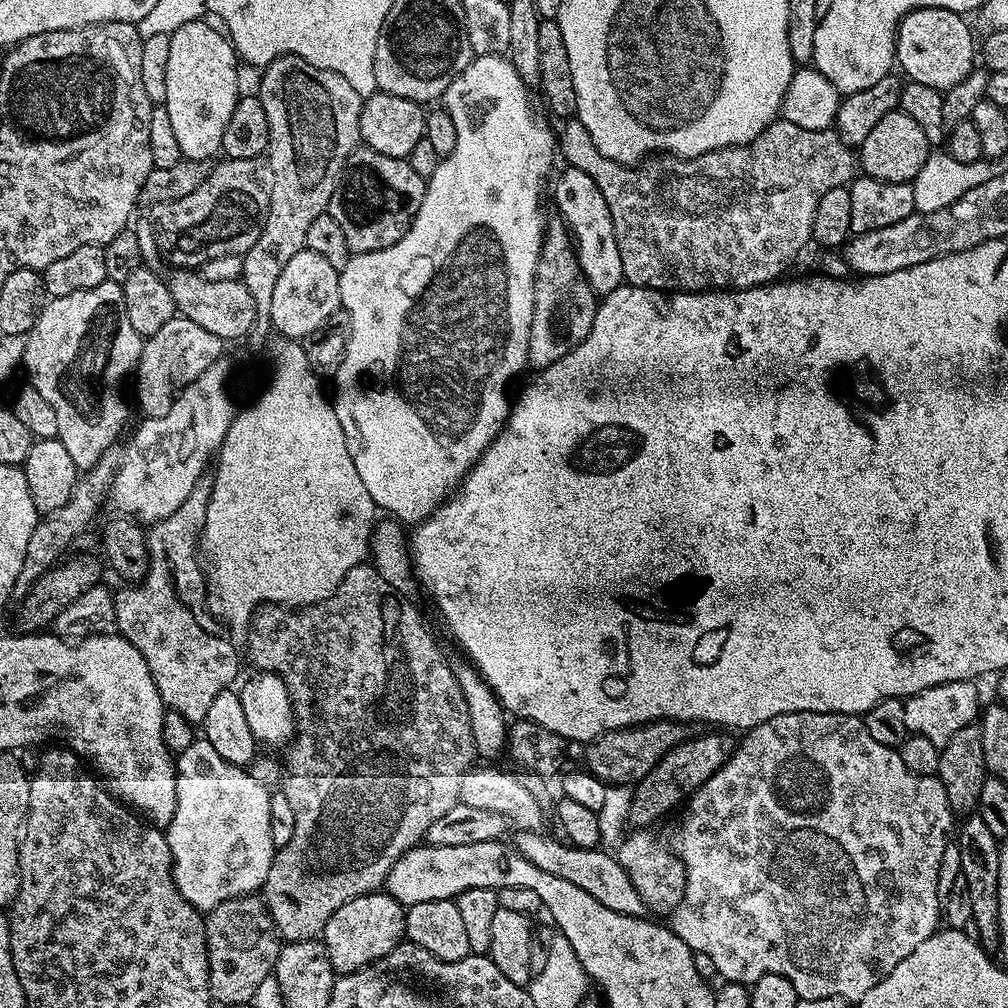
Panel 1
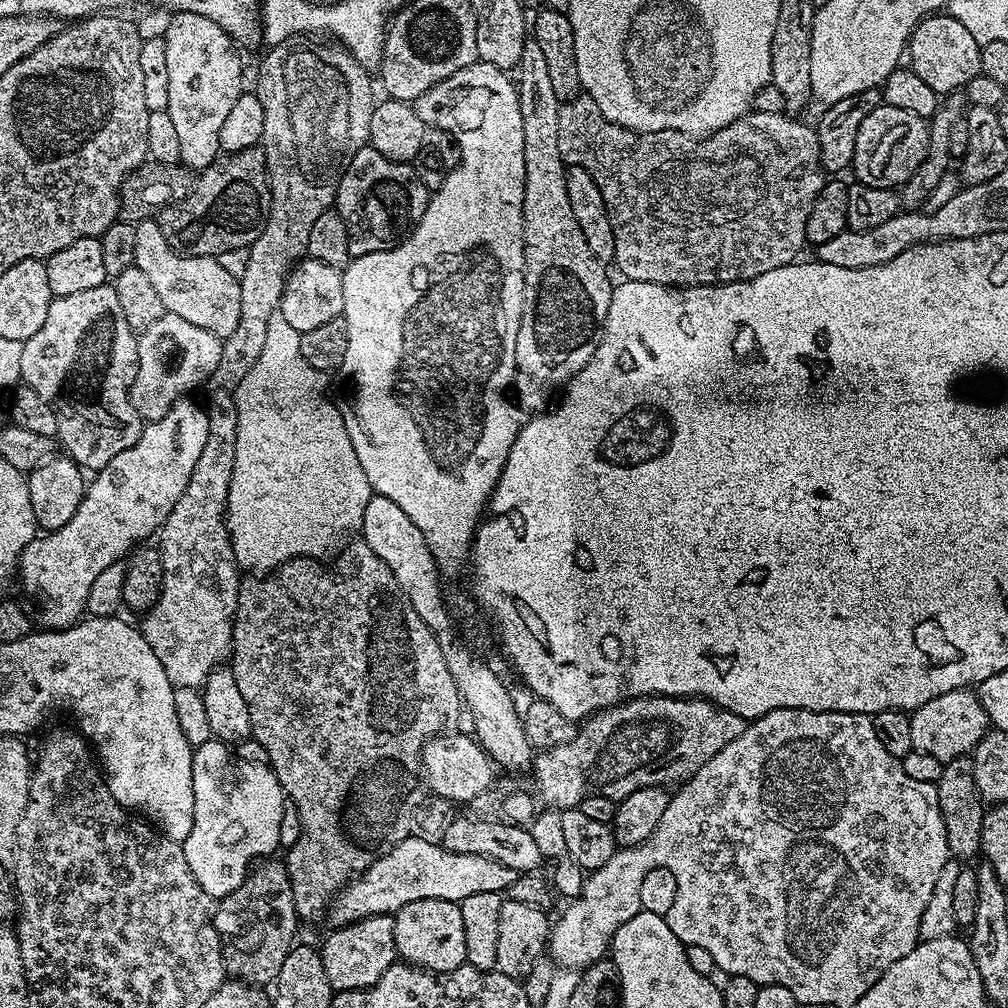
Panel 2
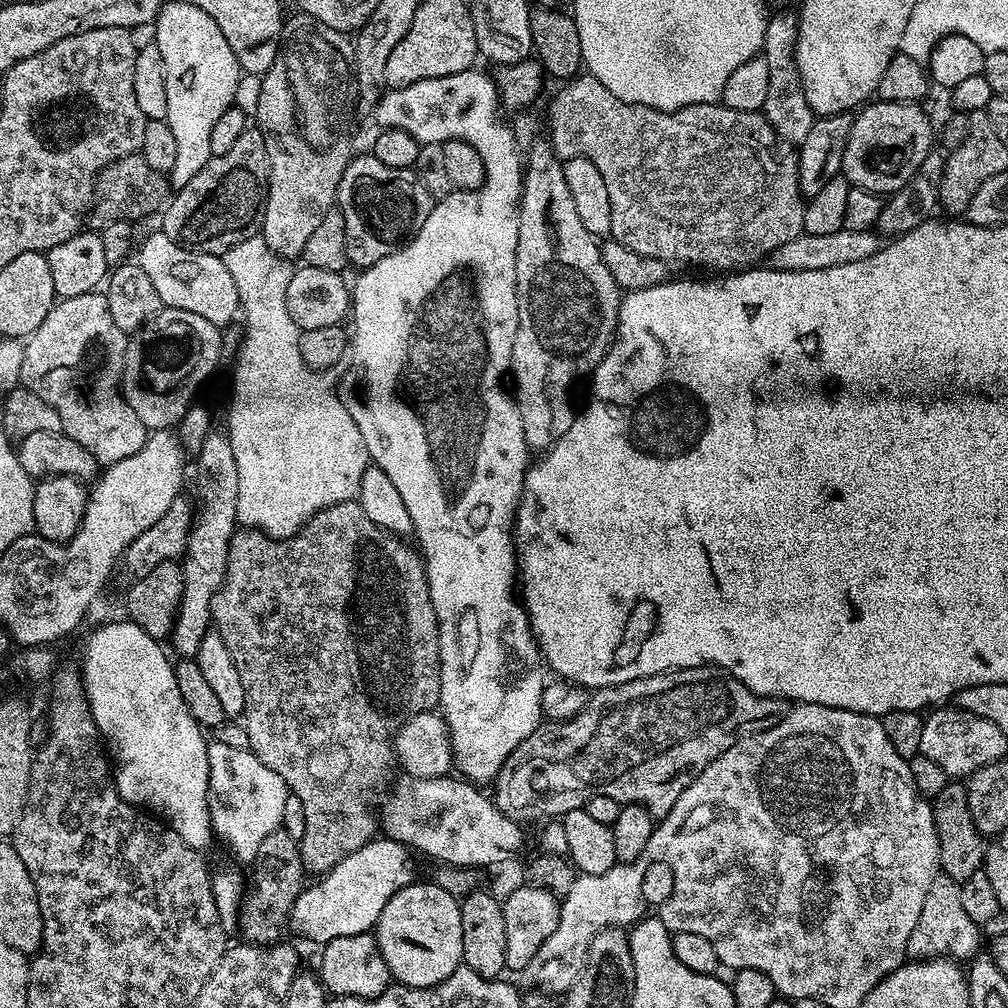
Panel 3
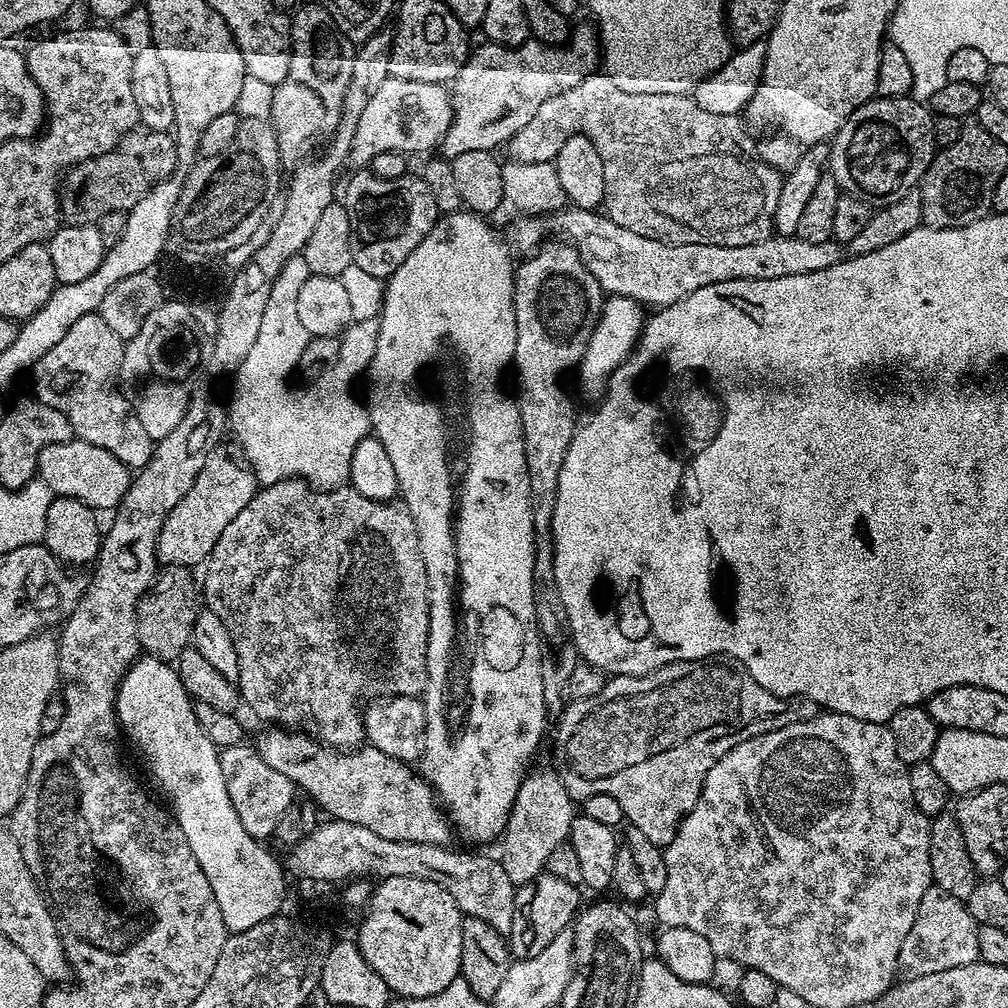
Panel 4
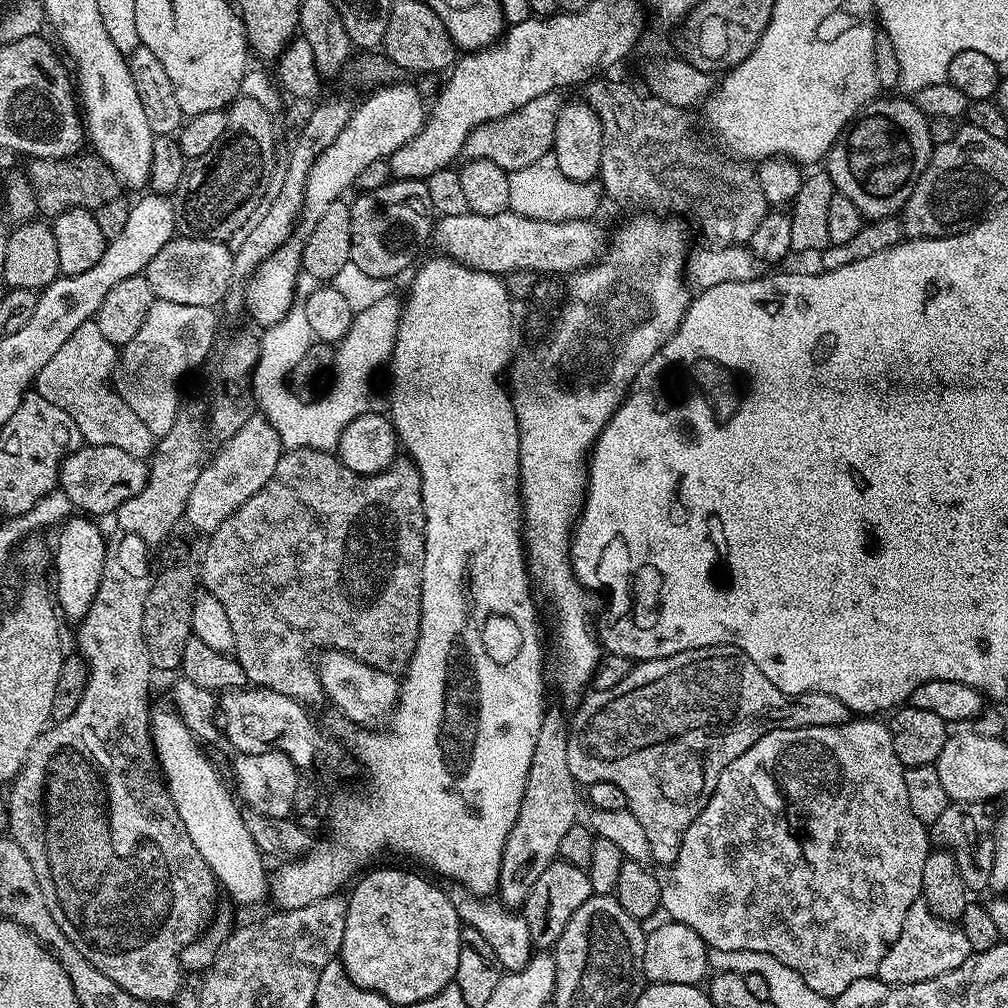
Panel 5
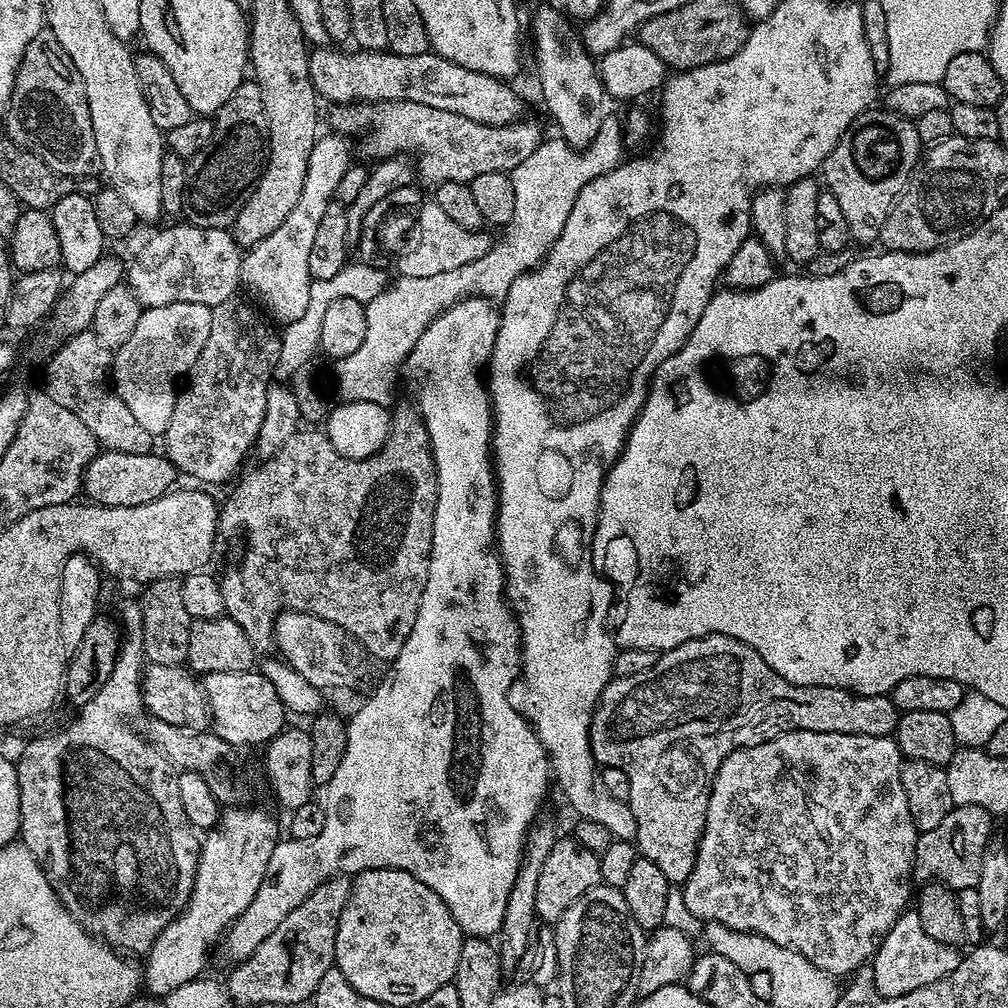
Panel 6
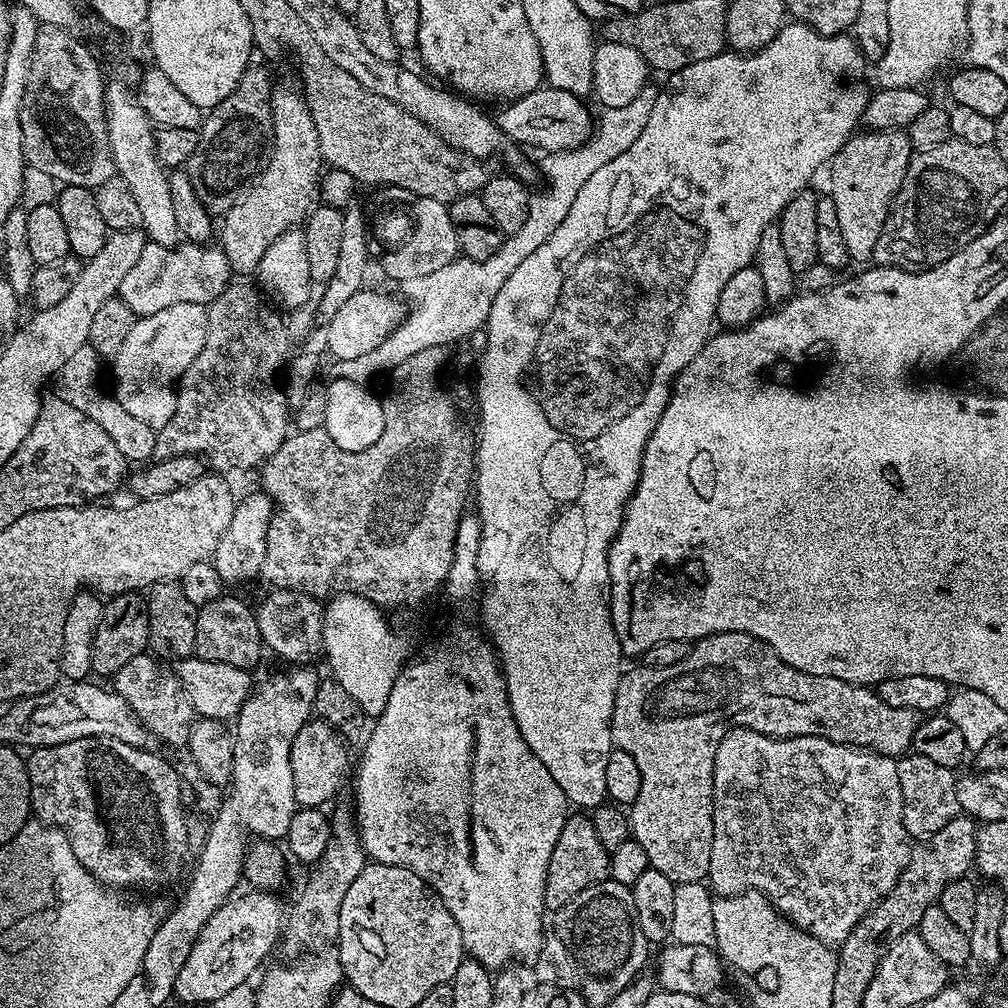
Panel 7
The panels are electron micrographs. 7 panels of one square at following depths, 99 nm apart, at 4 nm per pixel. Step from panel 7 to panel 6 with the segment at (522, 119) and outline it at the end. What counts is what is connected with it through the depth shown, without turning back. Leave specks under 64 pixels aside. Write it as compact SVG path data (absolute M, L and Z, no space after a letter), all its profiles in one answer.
M316 46L308 54L310 82L317 97L321 101L329 100L329 105L381 100L422 102L422 106L434 106L434 110L450 110L450 114L462 114L462 118L490 126L514 124L525 115L524 100L511 88L511 83L499 80L497 76L466 70L466 66L458 66L437 52L339 52L336 48L339 47Z

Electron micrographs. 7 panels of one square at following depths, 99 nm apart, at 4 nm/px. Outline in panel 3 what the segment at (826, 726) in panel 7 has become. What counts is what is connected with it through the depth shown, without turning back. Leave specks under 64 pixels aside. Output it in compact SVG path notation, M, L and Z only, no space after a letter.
M715 666L677 668L674 672L659 672L656 676L638 678L625 684L614 684L610 688L601 688L589 695L586 706L573 720L541 723L540 727L534 730L534 734L530 734L530 738L526 738L513 750L510 758L506 758L502 770L495 778L494 789L496 788L496 793L494 793L494 799L498 810L502 810L511 820L517 822L534 820L538 816L562 818L570 810L584 807L587 800L598 794L606 794L606 798L614 798L622 806L640 804L652 817L663 818L669 814L671 807L677 802L678 796L700 776L700 771L703 768L710 766L723 752L730 750L730 746L734 746L734 742L738 742L750 734L770 730L775 724L782 722L782 718L788 714L789 707L790 704L787 700L777 700L775 696L754 694L741 680L734 679L733 676L729 676L727 672Z

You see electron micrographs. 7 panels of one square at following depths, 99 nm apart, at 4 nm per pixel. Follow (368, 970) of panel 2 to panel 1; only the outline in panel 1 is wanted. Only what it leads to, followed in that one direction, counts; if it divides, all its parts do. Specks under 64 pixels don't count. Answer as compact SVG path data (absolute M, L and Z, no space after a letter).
M384 890L367 892L365 896L346 902L346 906L338 906L322 933L333 973L357 972L375 960L386 958L386 954L390 954L405 939L405 911L405 905Z

